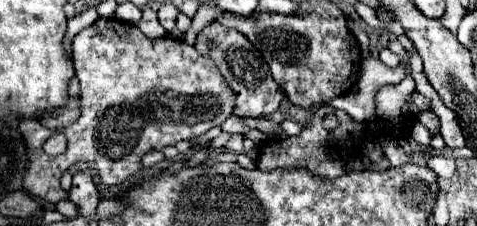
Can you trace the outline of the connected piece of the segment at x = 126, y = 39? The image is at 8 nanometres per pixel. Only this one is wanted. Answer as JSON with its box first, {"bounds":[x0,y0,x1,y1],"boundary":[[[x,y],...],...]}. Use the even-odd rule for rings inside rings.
{"bounds":[19,17,235,205],"boundary":[[[99,17],[91,27],[81,29],[73,37],[71,51],[73,51],[75,75],[81,83],[81,111],[83,113],[73,125],[59,129],[69,139],[67,151],[57,157],[47,155],[43,151],[43,143],[49,139],[53,129],[43,127],[35,119],[19,121],[19,131],[29,151],[29,167],[23,179],[23,191],[47,203],[55,205],[59,201],[67,201],[67,193],[61,189],[59,179],[69,167],[73,167],[79,161],[93,165],[103,185],[121,185],[139,173],[141,157],[145,153],[161,151],[163,147],[175,145],[177,141],[203,135],[211,127],[219,127],[233,113],[235,95],[231,87],[227,85],[225,77],[219,73],[211,57],[201,55],[193,45],[187,45],[185,41],[179,41],[173,37],[161,37],[151,41],[135,25],[121,23],[119,19]]]}

